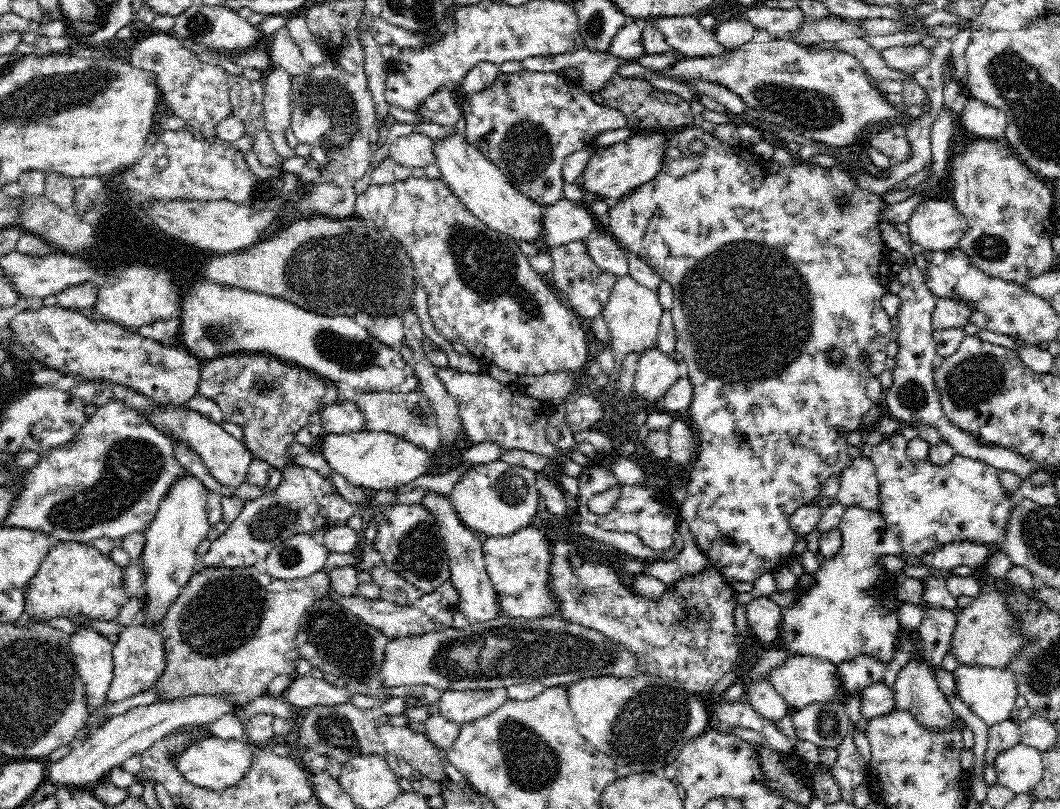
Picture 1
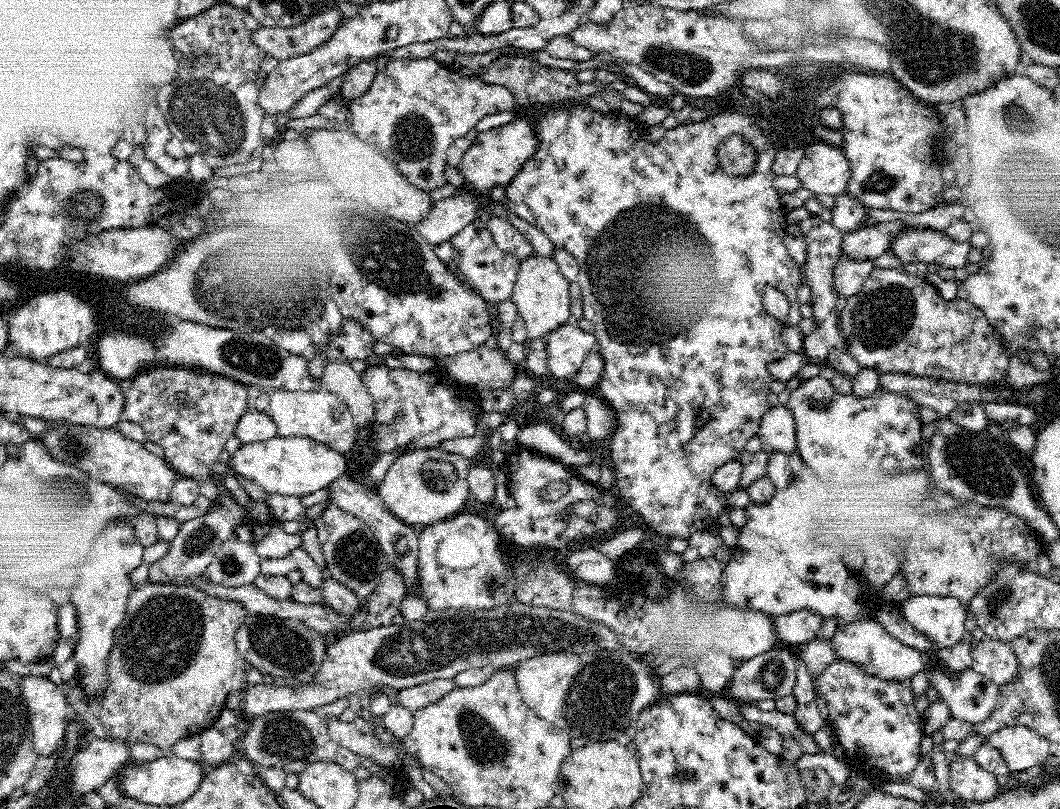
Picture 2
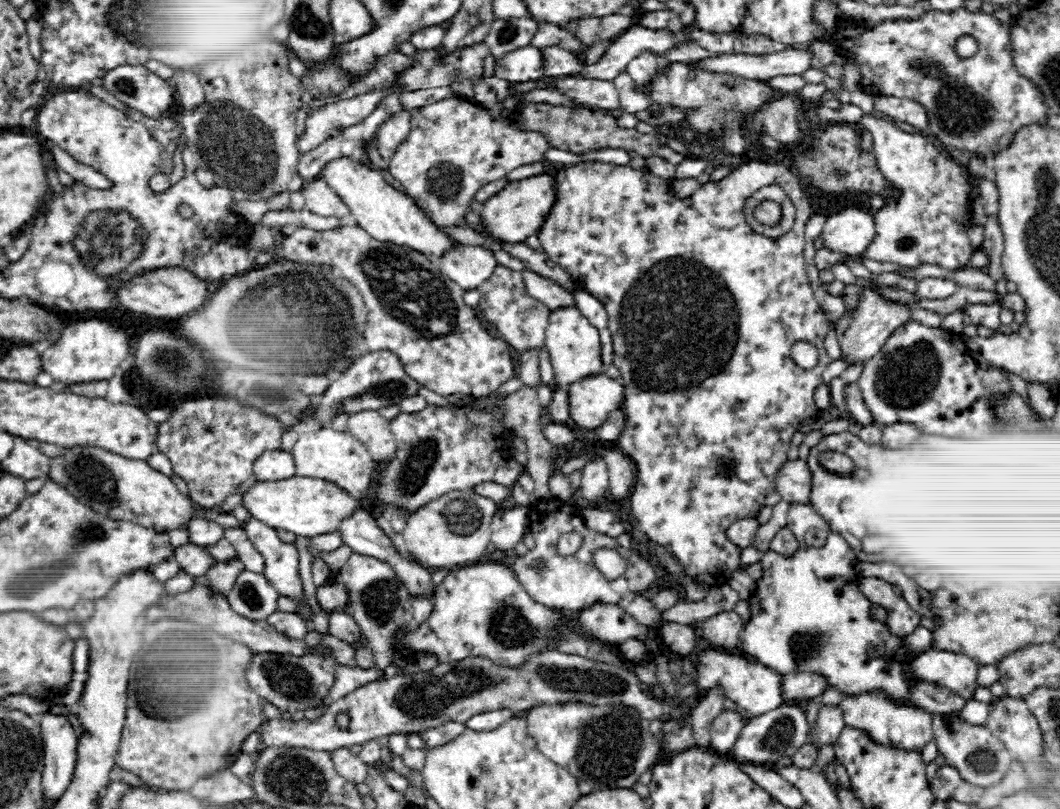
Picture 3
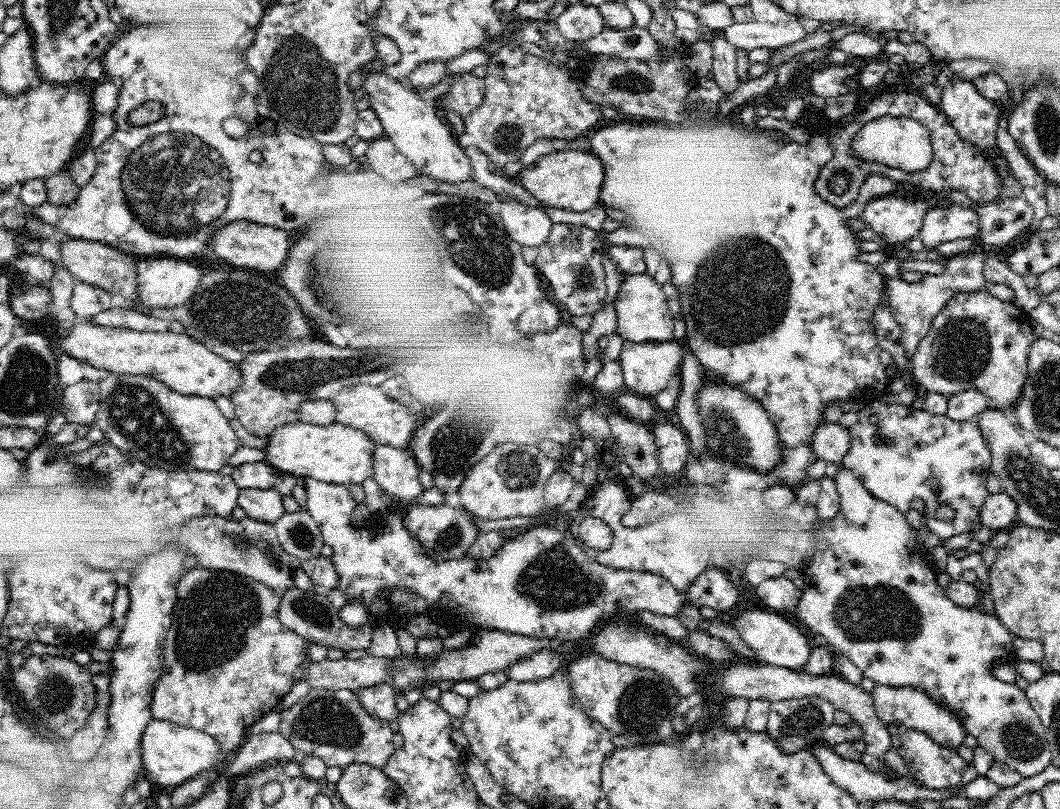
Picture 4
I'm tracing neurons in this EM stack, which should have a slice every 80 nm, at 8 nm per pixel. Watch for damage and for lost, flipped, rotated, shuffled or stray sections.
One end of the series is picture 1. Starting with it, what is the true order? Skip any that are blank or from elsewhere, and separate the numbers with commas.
1, 2, 3, 4

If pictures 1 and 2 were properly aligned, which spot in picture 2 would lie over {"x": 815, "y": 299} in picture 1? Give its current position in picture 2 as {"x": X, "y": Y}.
{"x": 719, "y": 254}

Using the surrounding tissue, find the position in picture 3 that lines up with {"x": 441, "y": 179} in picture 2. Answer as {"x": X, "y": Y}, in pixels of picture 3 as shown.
{"x": 473, "y": 224}

